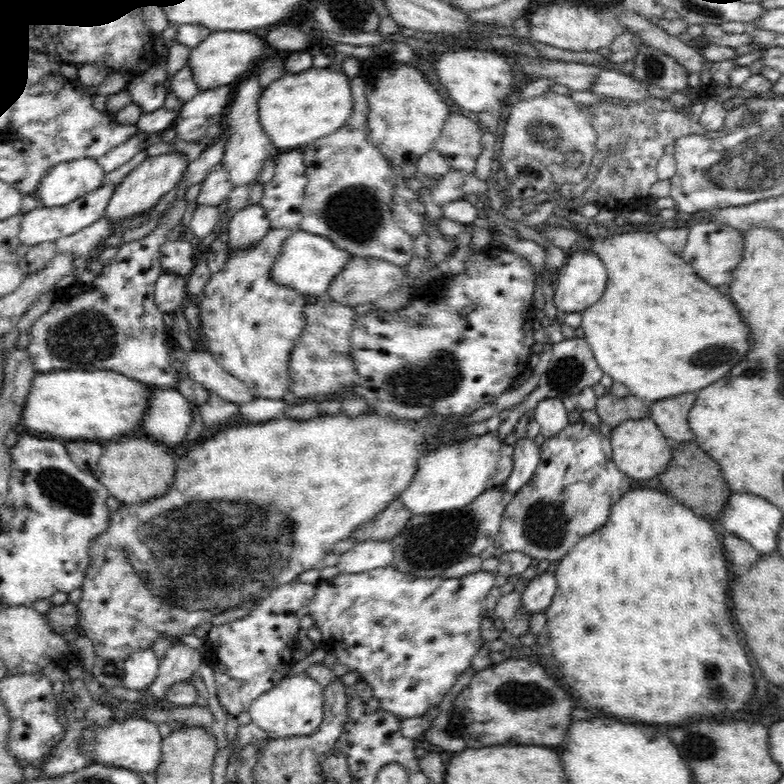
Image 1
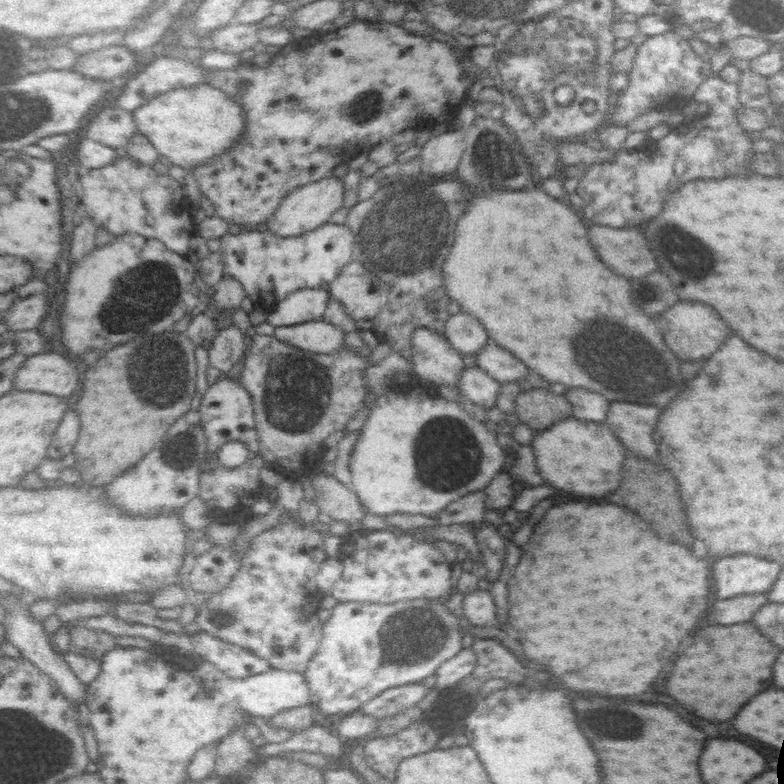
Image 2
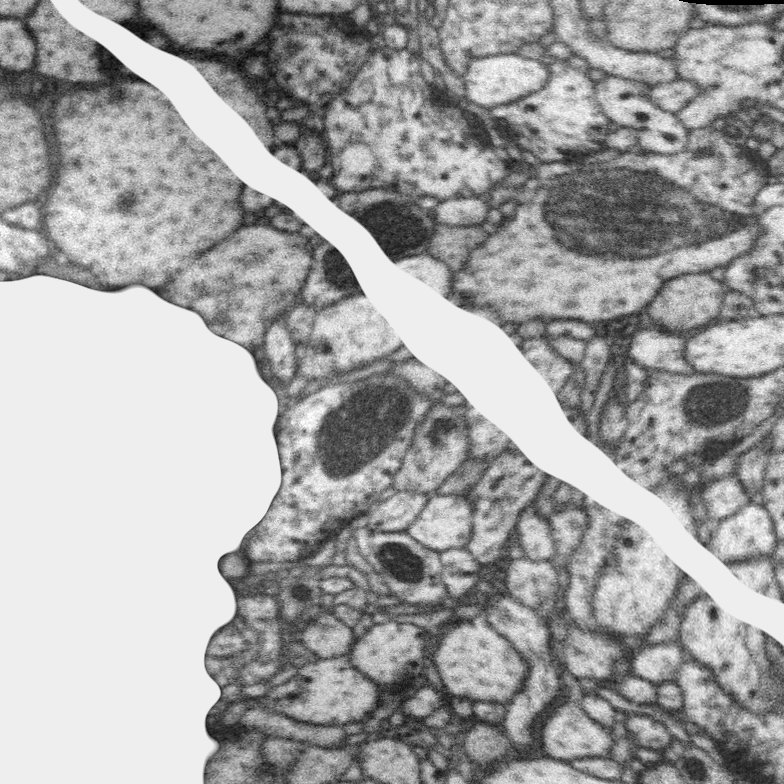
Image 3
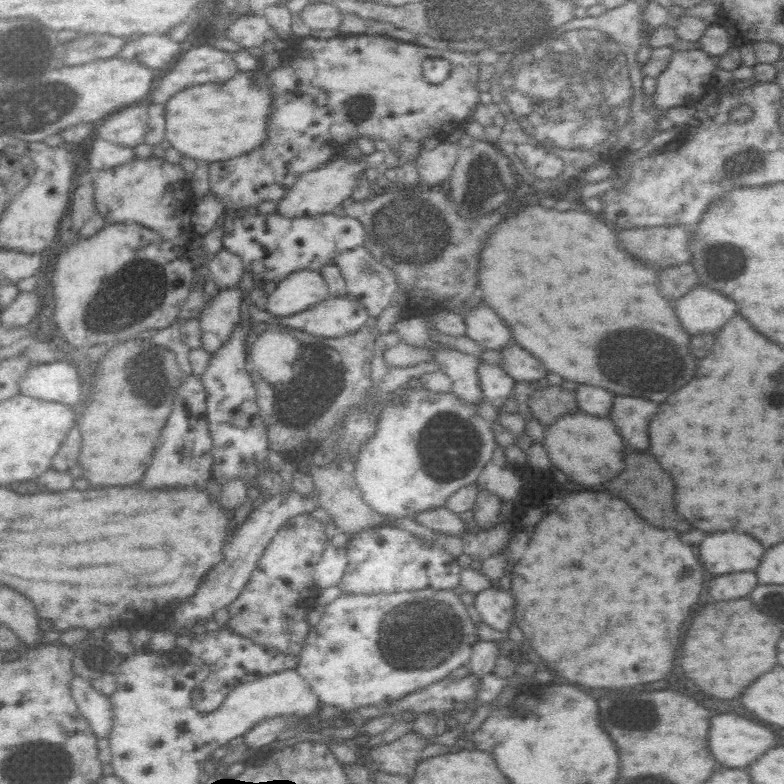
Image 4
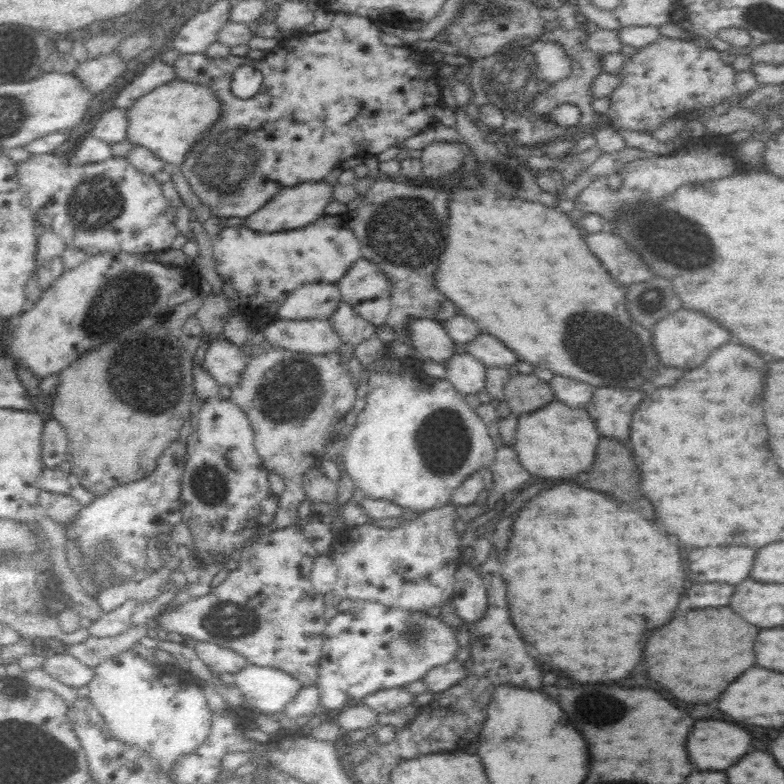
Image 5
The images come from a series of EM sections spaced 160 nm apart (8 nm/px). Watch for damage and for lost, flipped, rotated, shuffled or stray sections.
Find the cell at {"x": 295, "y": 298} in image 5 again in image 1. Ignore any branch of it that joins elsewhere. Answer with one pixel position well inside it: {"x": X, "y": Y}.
{"x": 308, "y": 261}

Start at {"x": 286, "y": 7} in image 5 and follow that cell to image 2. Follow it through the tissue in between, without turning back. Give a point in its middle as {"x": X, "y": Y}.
{"x": 314, "y": 13}

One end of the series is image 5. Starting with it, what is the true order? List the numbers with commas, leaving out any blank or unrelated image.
5, 2, 4, 3, 1

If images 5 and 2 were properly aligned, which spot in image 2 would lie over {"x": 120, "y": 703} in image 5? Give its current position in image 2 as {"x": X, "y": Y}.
{"x": 115, "y": 695}

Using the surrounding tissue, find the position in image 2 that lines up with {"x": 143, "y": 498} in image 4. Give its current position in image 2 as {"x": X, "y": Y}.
{"x": 137, "y": 490}

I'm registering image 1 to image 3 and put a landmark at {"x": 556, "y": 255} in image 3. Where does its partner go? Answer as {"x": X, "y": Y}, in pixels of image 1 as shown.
{"x": 275, "y": 510}

